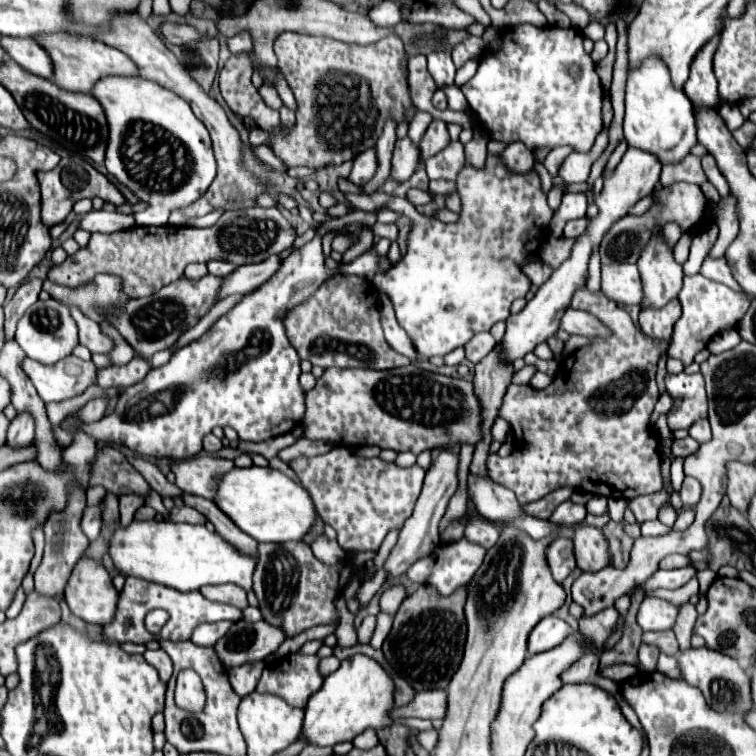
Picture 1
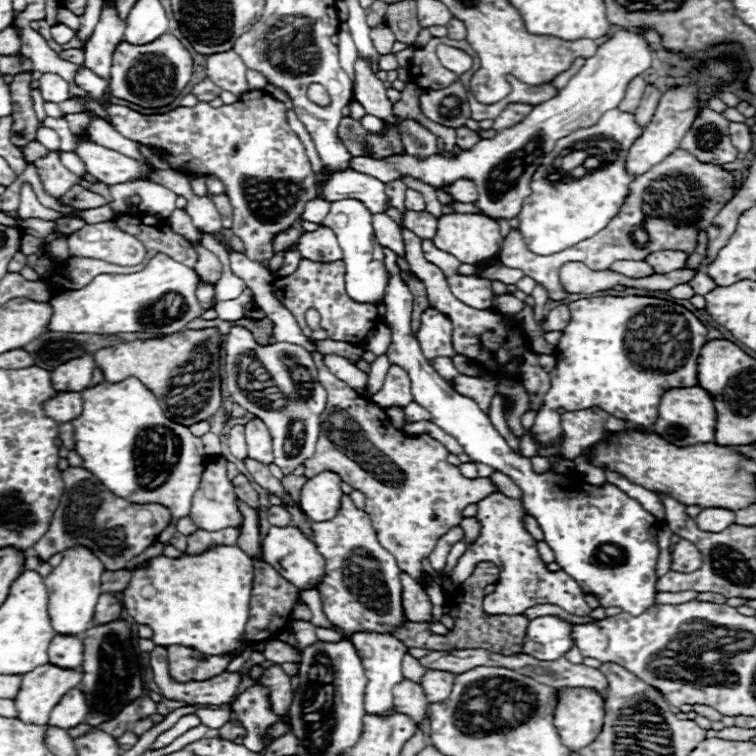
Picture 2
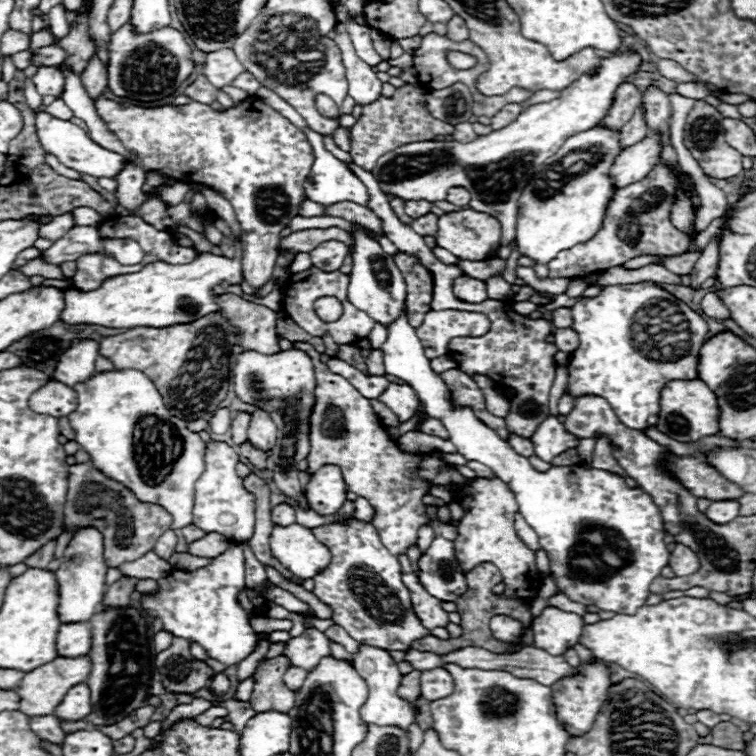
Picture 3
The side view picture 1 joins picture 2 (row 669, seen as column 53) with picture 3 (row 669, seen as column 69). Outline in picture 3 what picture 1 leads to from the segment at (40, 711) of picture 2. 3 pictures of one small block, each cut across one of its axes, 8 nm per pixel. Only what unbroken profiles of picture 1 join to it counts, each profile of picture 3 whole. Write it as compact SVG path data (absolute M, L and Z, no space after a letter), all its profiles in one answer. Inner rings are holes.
M82 656L82 658L74 658L74 660L66 660L66 658L56 658L50 664L44 664L42 668L34 668L34 672L28 672L22 678L22 684L18 686L18 696L20 696L20 712L24 712L26 716L34 718L34 716L46 716L46 714L54 714L56 706L62 702L62 698L66 696L66 692L84 682L90 674L90 658Z

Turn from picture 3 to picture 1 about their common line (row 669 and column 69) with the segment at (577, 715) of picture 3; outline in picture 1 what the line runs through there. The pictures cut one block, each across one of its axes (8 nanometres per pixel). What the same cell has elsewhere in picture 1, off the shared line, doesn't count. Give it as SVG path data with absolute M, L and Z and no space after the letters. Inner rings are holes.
M82 558L78 562L78 566L72 570L70 578L68 578L64 598L66 598L66 604L70 606L72 614L76 614L84 622L106 626L114 618L118 592L116 592L114 584L112 584L112 576L106 572L106 568L100 562L96 562L92 558Z

